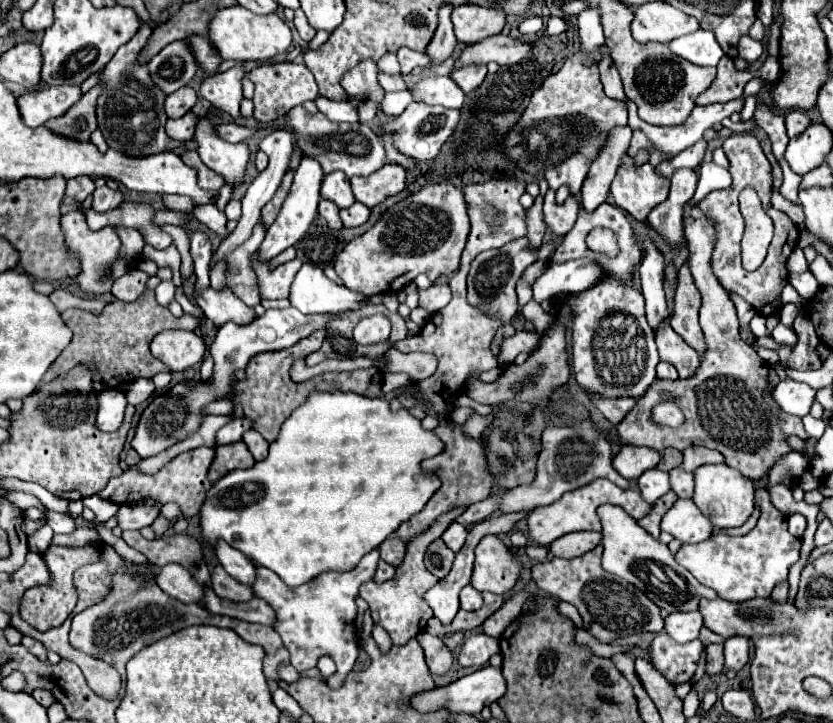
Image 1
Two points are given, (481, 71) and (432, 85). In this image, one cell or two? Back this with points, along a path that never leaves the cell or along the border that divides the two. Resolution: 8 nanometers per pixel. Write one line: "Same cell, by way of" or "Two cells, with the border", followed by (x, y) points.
Two cells, with the border (450, 76), (457, 83), (457, 86), (459, 86), (459, 88), (461, 88), (461, 90), (463, 90), (463, 92), (466, 95)

